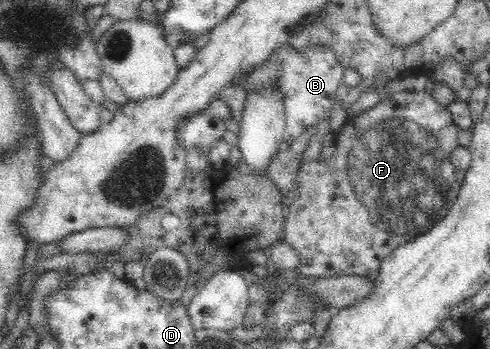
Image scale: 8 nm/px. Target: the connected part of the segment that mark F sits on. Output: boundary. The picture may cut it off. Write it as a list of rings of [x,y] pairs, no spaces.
[[[430,87],[420,92],[410,90],[394,92],[374,106],[360,111],[354,116],[347,117],[342,128],[334,133],[336,150],[328,160],[304,161],[301,159],[300,168],[297,172],[298,176],[295,181],[298,196],[288,207],[289,213],[284,215],[286,221],[281,239],[297,252],[297,273],[300,276],[313,279],[331,278],[341,275],[366,276],[373,271],[379,270],[382,259],[385,259],[389,253],[393,252],[399,244],[405,244],[413,240],[415,236],[422,235],[435,222],[442,219],[452,207],[454,201],[457,200],[459,184],[456,182],[456,169],[450,161],[450,156],[451,151],[458,146],[457,133],[459,131],[460,127],[453,121],[453,116],[449,113],[447,106],[437,103],[437,100],[432,96]]]

